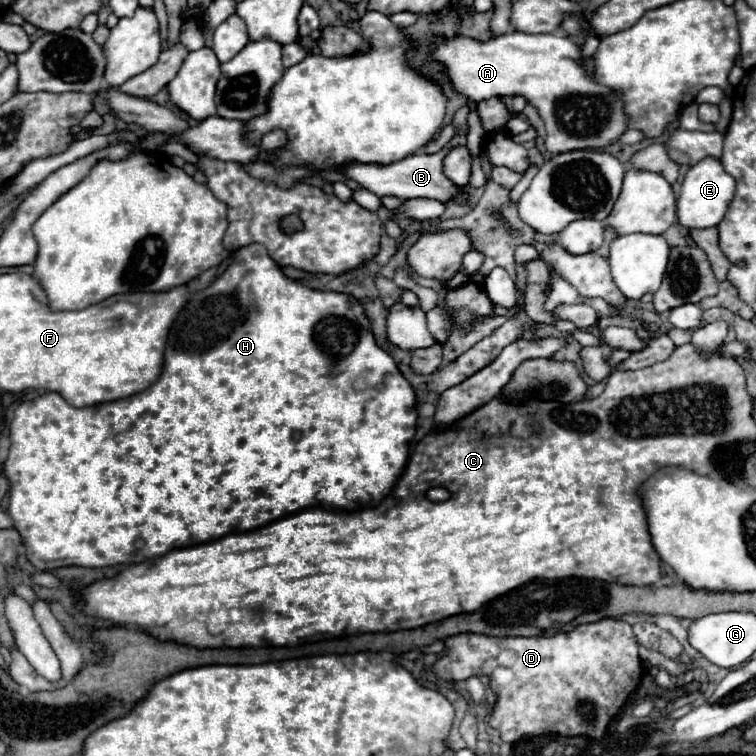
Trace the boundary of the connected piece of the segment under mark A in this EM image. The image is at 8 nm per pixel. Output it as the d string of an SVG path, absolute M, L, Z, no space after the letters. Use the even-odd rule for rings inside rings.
M509 32L487 42L443 36L439 44L431 44L429 54L445 68L455 92L475 104L491 96L523 96L533 104L547 128L545 150L549 154L597 150L615 142L627 128L621 100L607 86L593 82L591 72L585 72L581 50L565 34Z

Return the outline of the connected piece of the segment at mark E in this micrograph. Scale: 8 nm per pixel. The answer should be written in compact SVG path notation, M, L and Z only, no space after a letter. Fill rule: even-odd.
M705 158L703 162L689 168L683 178L683 186L677 198L677 220L683 228L713 228L717 226L729 210L729 204L735 196L735 178L731 178L719 160Z

